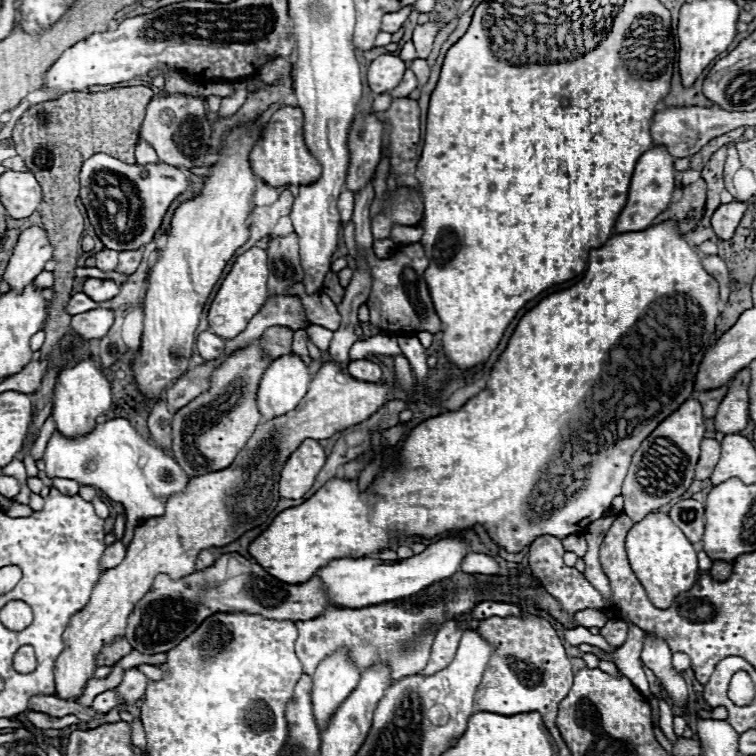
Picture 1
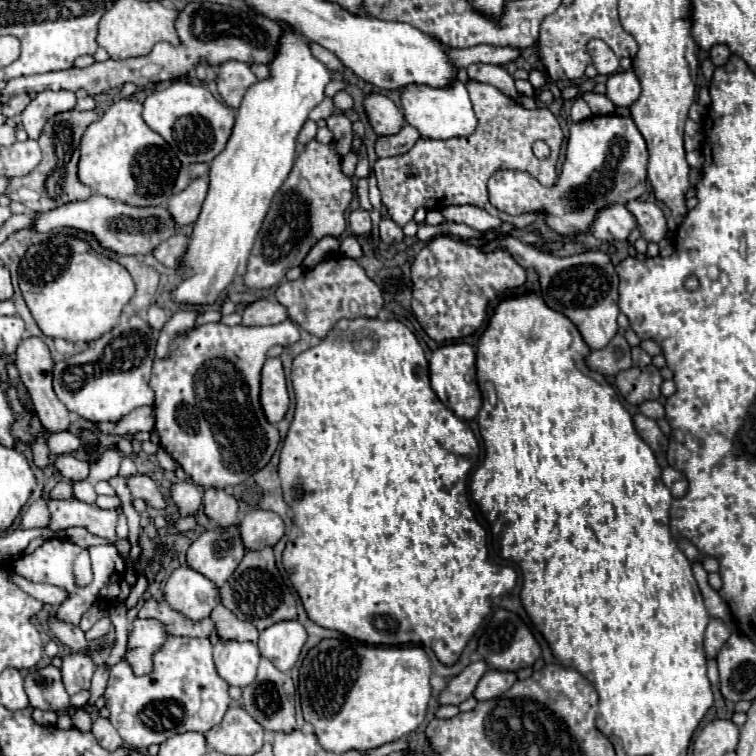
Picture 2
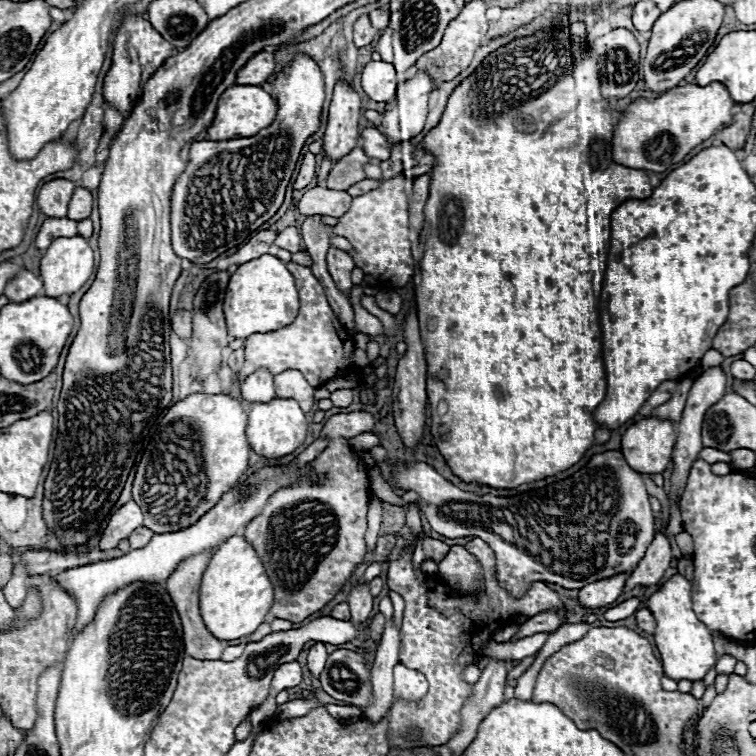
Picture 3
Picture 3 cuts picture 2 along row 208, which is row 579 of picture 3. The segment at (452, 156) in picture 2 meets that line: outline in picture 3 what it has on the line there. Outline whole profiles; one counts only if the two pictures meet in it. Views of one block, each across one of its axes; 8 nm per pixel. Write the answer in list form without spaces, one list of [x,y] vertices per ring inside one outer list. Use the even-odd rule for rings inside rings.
[[[474,538],[472,542],[466,544],[466,550],[470,554],[474,554],[480,564],[484,566],[484,594],[480,598],[464,598],[460,594],[454,592],[454,588],[450,588],[438,574],[436,576],[426,576],[424,582],[420,582],[414,574],[412,568],[412,552],[414,546],[406,546],[402,550],[400,560],[396,562],[388,562],[388,586],[392,592],[400,594],[406,600],[406,608],[404,608],[404,616],[402,616],[402,630],[400,630],[400,664],[406,664],[406,668],[414,668],[420,670],[428,682],[430,682],[430,690],[426,694],[424,700],[412,704],[412,702],[396,702],[390,710],[390,746],[392,748],[420,748],[420,746],[442,746],[446,744],[446,740],[450,740],[450,736],[460,728],[460,708],[466,700],[466,696],[470,696],[472,692],[472,684],[464,682],[462,678],[462,670],[470,664],[478,664],[482,658],[482,644],[486,640],[490,640],[490,636],[502,628],[514,622],[514,618],[518,614],[526,614],[528,618],[536,616],[538,612],[544,610],[554,610],[560,608],[562,602],[558,598],[558,594],[554,590],[550,590],[544,582],[534,582],[526,594],[522,598],[512,598],[496,580],[496,554],[494,550],[480,538]],[[410,726],[418,726],[422,732],[422,738],[418,742],[408,742],[404,738],[404,734],[408,732]]]

